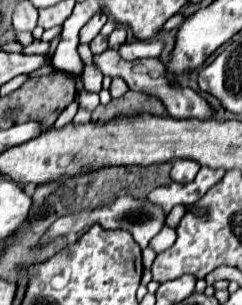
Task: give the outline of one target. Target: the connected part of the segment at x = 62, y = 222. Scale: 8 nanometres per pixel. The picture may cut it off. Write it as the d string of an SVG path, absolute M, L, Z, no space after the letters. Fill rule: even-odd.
M122 195L122 197L118 197L118 199L116 199L114 203L110 203L110 205L98 207L98 209L86 209L86 211L82 211L82 213L74 213L74 215L60 217L60 219L48 229L48 233L42 237L40 247L42 247L44 243L48 243L50 239L58 239L58 237L68 235L70 231L78 233L78 231L84 231L84 229L88 229L88 227L92 227L92 225L100 225L102 229L110 229L110 231L112 231L112 229L130 231L130 235L134 237L134 241L136 241L142 249L146 249L148 243L150 243L150 239L152 239L156 233L162 231L164 223L166 223L166 213L162 211L162 207L154 207L154 203L150 203L148 199L134 199L132 195Z

